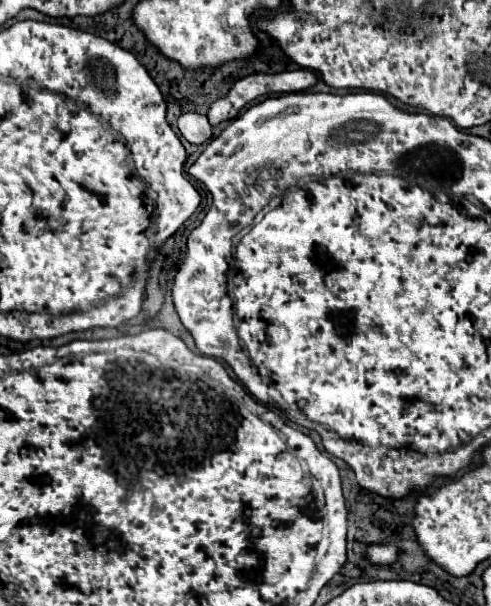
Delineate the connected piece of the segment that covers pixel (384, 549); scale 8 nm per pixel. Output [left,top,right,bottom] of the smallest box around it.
[365,543,399,565]

